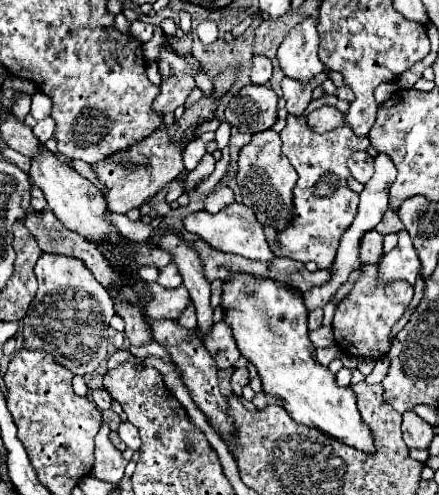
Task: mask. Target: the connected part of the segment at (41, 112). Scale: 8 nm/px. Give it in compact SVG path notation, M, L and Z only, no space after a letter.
M36 92L32 96L32 106L30 106L30 114L36 118L36 120L42 120L42 118L48 118L52 112L52 100L42 94L42 92Z

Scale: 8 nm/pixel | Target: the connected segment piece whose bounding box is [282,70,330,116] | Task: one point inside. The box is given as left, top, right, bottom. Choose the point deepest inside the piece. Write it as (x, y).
(297, 94)

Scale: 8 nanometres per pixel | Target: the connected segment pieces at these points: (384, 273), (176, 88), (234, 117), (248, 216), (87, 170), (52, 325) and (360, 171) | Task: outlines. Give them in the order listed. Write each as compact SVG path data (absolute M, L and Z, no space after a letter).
M406 230L398 232L400 240L398 246L384 254L380 260L380 282L394 282L394 280L406 280L410 284L416 282L420 276L420 258L412 246L412 240Z
M164 46L160 52L160 74L164 78L160 86L160 96L154 100L156 112L176 110L188 98L188 92L194 88L194 68L182 60L172 48Z
M248 84L226 108L226 120L246 134L270 130L278 120L276 102L278 96L268 86Z
M230 204L226 208L222 208L218 214L210 214L206 210L202 212L194 212L194 214L188 214L184 218L184 228L198 236L200 240L204 240L210 248L214 250L220 250L220 252L232 252L232 254L240 254L244 258L250 258L250 260L260 260L260 262L270 262L274 258L272 250L268 248L266 244L266 238L264 238L264 230L262 230L262 224L256 220L256 216L252 214L252 210L244 204Z
M72 160L72 167L86 179L90 180L99 190L105 192L105 186L96 180L96 176L94 176L89 164L86 164L86 162L82 160Z
M42 254L34 266L34 274L38 278L38 292L22 320L24 348L42 348L74 374L90 374L90 366L106 360L106 330L114 316L114 306L106 288L96 282L78 258L60 254Z
M354 152L348 160L348 168L350 168L350 174L360 182L360 184L366 184L372 174L374 174L374 166L372 166L372 156L368 152Z

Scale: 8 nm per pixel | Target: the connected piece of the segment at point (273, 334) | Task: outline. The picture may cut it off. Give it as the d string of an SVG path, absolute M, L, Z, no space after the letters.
M234 274L232 280L224 282L222 306L226 308L224 322L234 330L234 338L238 342L242 356L256 366L258 376L262 378L264 392L282 400L284 410L290 414L290 418L294 422L316 428L348 446L356 448L356 450L370 452L370 454L376 452L372 432L368 430L368 426L362 422L362 418L358 414L354 392L350 388L340 388L336 384L334 374L316 360L316 354L314 354L316 348L312 346L312 342L308 338L308 312L304 308L302 296L296 290L284 288L280 282L272 282L270 278L254 278L250 274Z

